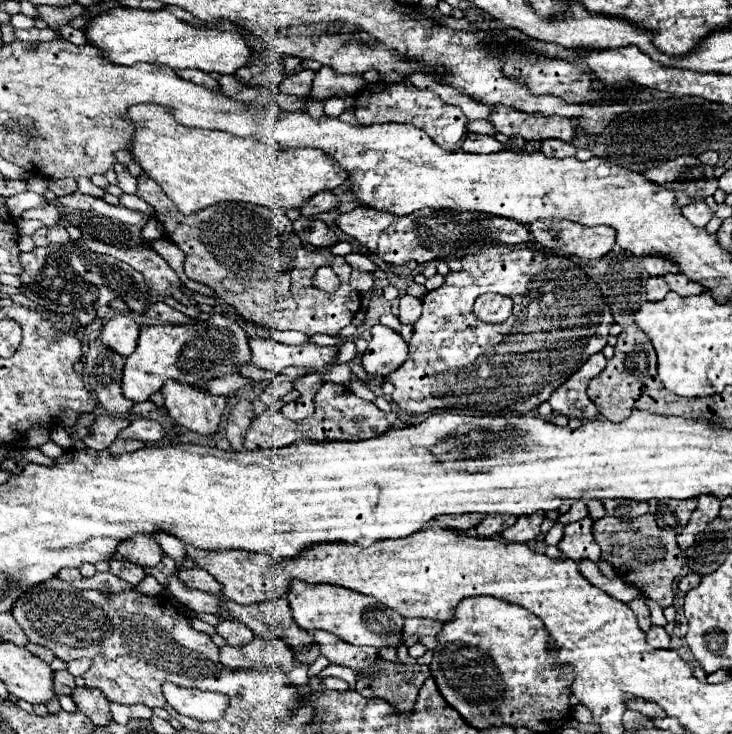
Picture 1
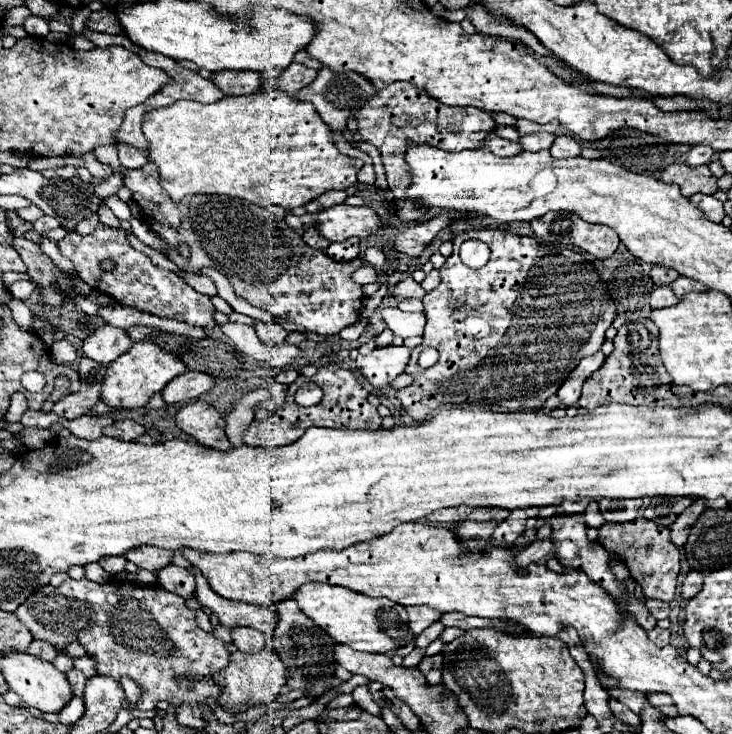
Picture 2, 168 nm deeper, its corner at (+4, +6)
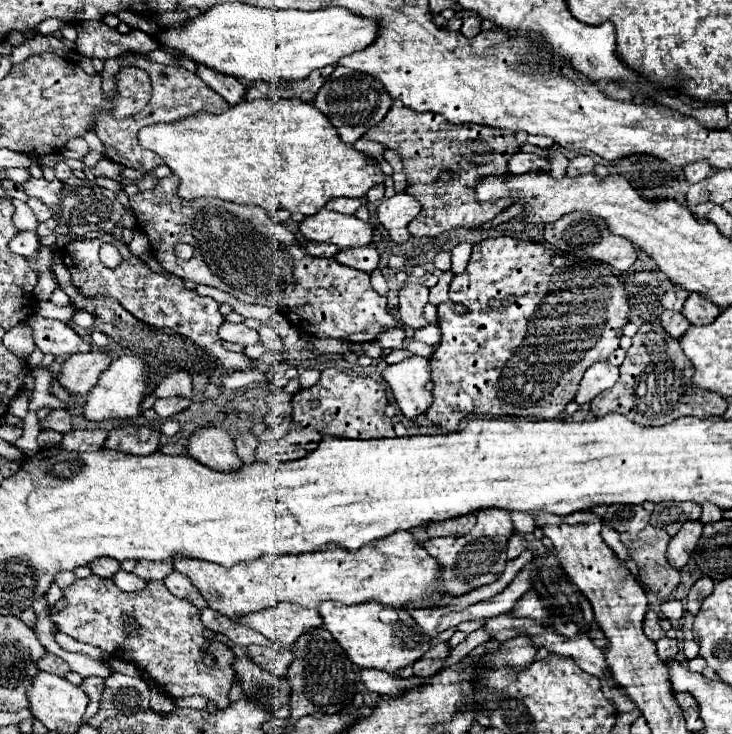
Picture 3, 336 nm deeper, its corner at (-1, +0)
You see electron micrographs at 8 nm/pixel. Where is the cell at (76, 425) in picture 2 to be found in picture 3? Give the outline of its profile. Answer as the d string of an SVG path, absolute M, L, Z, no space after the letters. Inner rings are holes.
M72 430L64 434L60 448L68 452L88 452L100 450L104 446L106 432L104 430Z

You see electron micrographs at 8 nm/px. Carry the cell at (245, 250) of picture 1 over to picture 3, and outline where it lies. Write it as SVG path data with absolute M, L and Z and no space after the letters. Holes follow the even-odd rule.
M176 174L162 178L154 190L138 192L130 198L130 208L136 214L138 228L146 232L152 256L160 262L160 266L184 280L192 280L196 284L206 284L236 296L246 304L264 304L288 316L294 322L298 332L306 332L316 338L338 338L346 342L372 342L384 330L400 328L402 324L394 320L394 316L386 310L386 298L378 296L370 286L370 276L366 272L348 268L338 264L334 258L314 258L306 254L306 248L298 246L292 232L286 230L284 224L274 222L268 212L260 206L246 206L236 202L226 202L218 198L198 198L198 200L182 200L174 192L178 190L180 180ZM186 242L194 248L194 256L190 260L180 260L174 254L174 246Z

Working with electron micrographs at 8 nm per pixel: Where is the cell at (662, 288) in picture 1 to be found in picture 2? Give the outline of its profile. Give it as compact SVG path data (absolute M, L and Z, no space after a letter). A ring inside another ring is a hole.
M653 286L653 292L649 294L649 304L651 308L665 308L677 304L677 296L671 292L669 286Z

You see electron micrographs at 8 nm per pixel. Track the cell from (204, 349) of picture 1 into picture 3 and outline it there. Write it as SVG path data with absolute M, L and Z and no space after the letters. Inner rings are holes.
M122 356L110 364L98 384L88 392L86 402L82 406L82 416L86 420L110 420L110 418L134 418L140 414L140 404L148 390L148 374L150 368L138 356Z

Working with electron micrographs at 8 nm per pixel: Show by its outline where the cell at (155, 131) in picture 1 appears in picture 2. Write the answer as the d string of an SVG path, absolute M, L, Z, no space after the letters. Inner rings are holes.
M281 90L225 96L213 104L181 100L167 108L149 110L143 118L143 134L149 142L147 158L159 168L159 182L175 202L191 194L225 194L261 206L275 204L291 210L305 206L327 190L345 190L357 182L359 160L335 148L329 126L321 122L313 104L299 102Z

